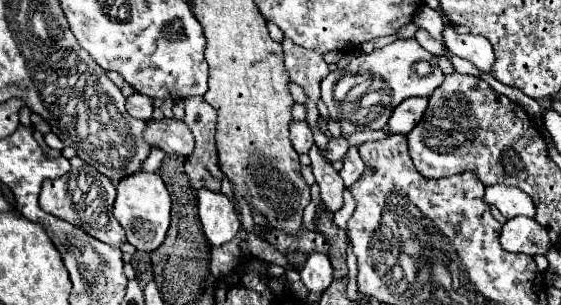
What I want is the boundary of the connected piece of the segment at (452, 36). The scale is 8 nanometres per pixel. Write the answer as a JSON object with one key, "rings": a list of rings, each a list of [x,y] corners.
{"rings":[[[445,25],[443,41],[453,55],[471,61],[475,67],[479,67],[485,73],[491,73],[495,57],[493,57],[491,43],[485,37],[481,37],[481,35],[461,35],[461,33],[455,31],[453,25]]]}

